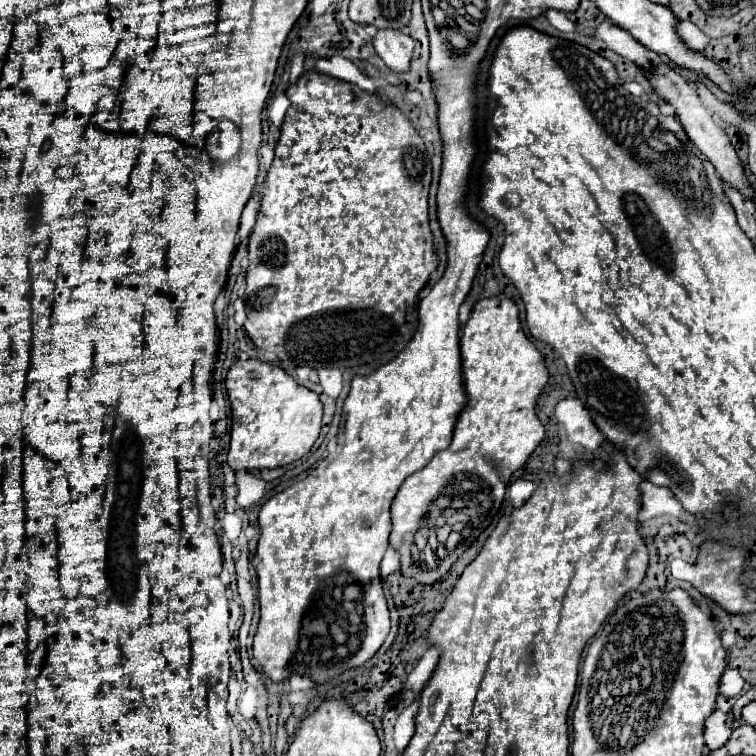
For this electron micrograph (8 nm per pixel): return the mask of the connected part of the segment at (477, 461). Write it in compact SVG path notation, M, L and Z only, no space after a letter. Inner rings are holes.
M498 294L498 296L492 296L492 298L478 300L478 302L474 304L474 308L472 308L472 314L470 314L470 318L468 318L464 330L462 330L460 348L462 348L462 368L464 368L462 372L464 372L464 384L466 384L466 392L468 392L468 404L466 404L466 408L462 410L462 414L460 414L460 418L458 418L452 444L450 444L446 450L436 452L434 458L432 458L420 472L408 476L408 478L404 480L402 488L398 490L396 500L394 500L394 504L392 504L392 526L394 526L394 528L392 528L392 534L390 534L390 544L392 544L392 546L400 552L400 556L402 556L402 576L420 580L422 584L434 584L438 578L442 578L442 576L450 570L450 566L456 562L456 558L490 526L492 518L498 514L498 510L500 510L500 506L502 506L502 500L504 500L504 494L506 494L506 486L508 486L508 482L510 482L512 472L518 470L518 468L522 468L522 466L526 464L526 460L530 458L530 454L534 452L534 448L536 448L536 446L542 442L542 438L544 438L544 426L542 426L542 422L540 422L538 416L536 416L536 402L538 402L538 396L540 396L542 388L548 384L550 374L548 374L548 370L546 370L542 352L526 338L526 334L524 334L524 330L522 330L522 326L520 326L520 316L518 316L518 306L516 306L516 302L514 302L508 294ZM442 526L450 526L450 528L454 530L454 534L456 534L456 528L458 528L460 538L458 538L458 542L456 542L456 546L454 546L452 550L448 550L448 544L438 538L438 530L440 530Z

